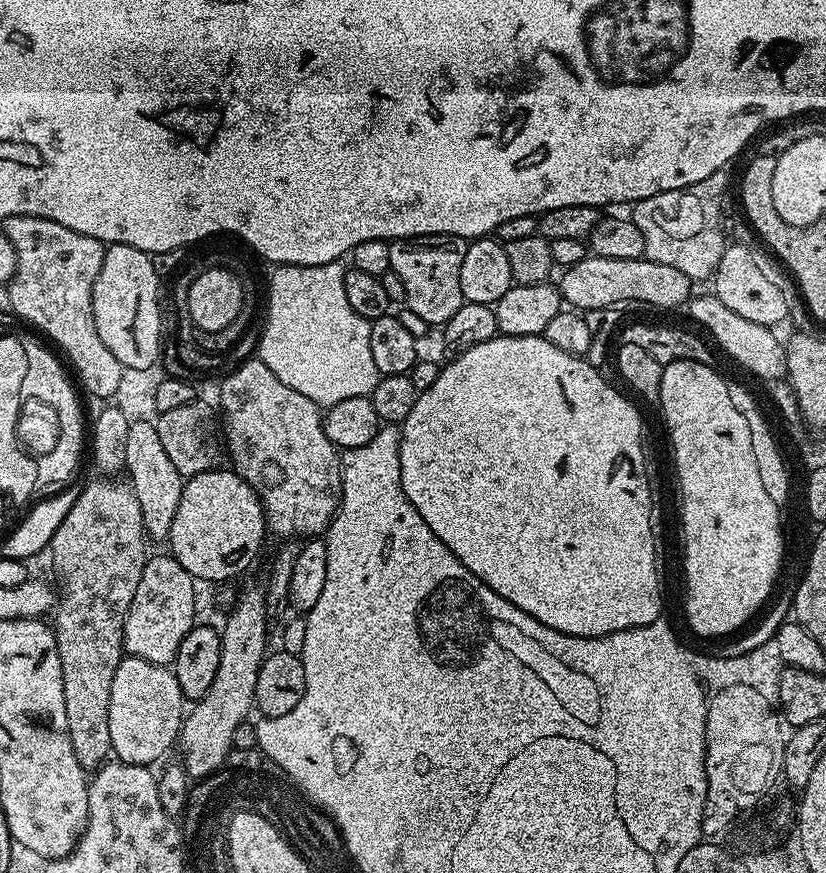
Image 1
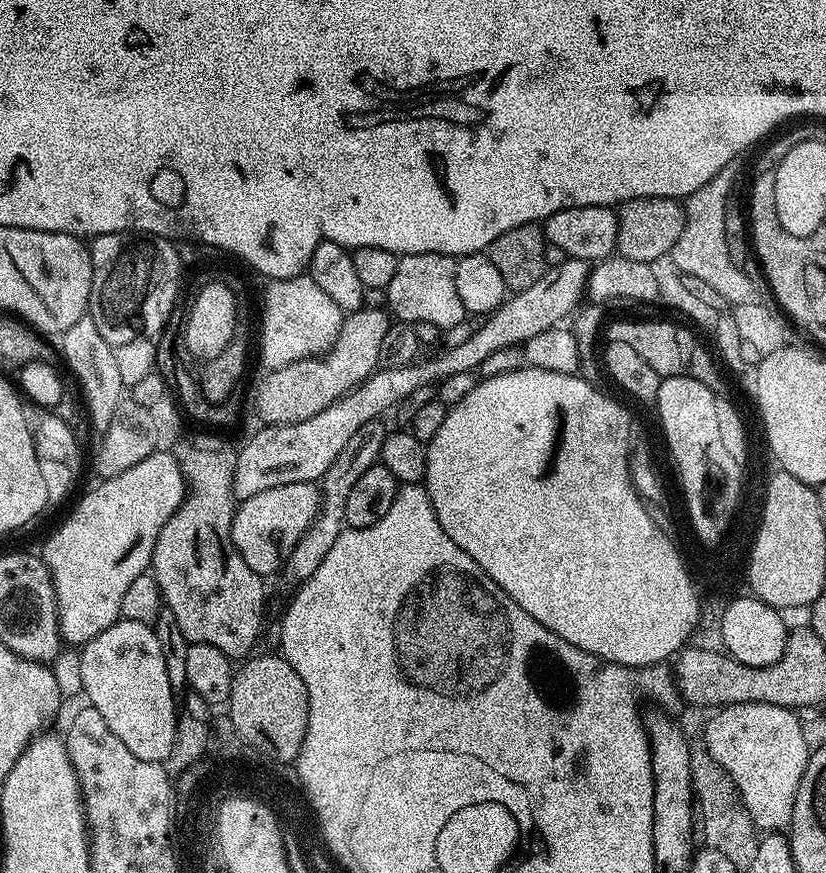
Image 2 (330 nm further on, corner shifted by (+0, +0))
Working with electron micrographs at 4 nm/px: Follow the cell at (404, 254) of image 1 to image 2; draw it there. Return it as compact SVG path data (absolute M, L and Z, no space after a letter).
M410 252L401 255L398 270L394 270L394 279L386 290L387 311L397 321L411 325L427 321L443 330L462 322L466 313L454 283L455 269L456 260L441 252Z

